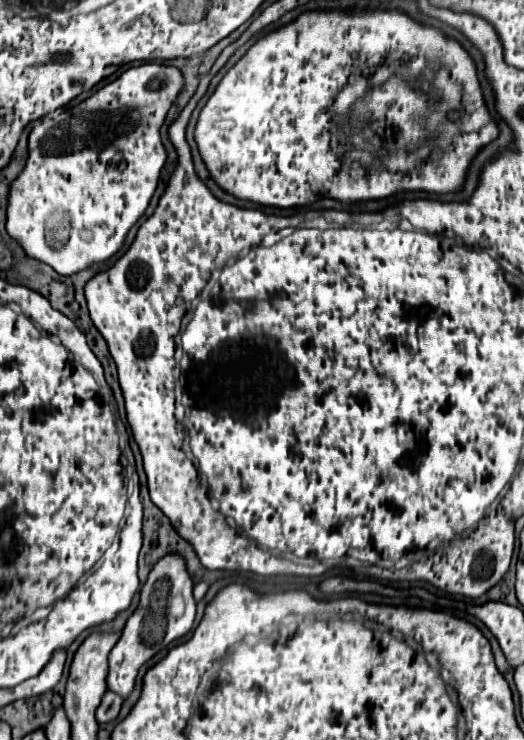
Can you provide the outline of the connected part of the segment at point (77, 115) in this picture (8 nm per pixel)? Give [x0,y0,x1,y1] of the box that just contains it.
[6,64,184,276]

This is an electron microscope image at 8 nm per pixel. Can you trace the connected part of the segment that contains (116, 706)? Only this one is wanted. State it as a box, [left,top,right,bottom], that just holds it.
[96,690,124,722]

